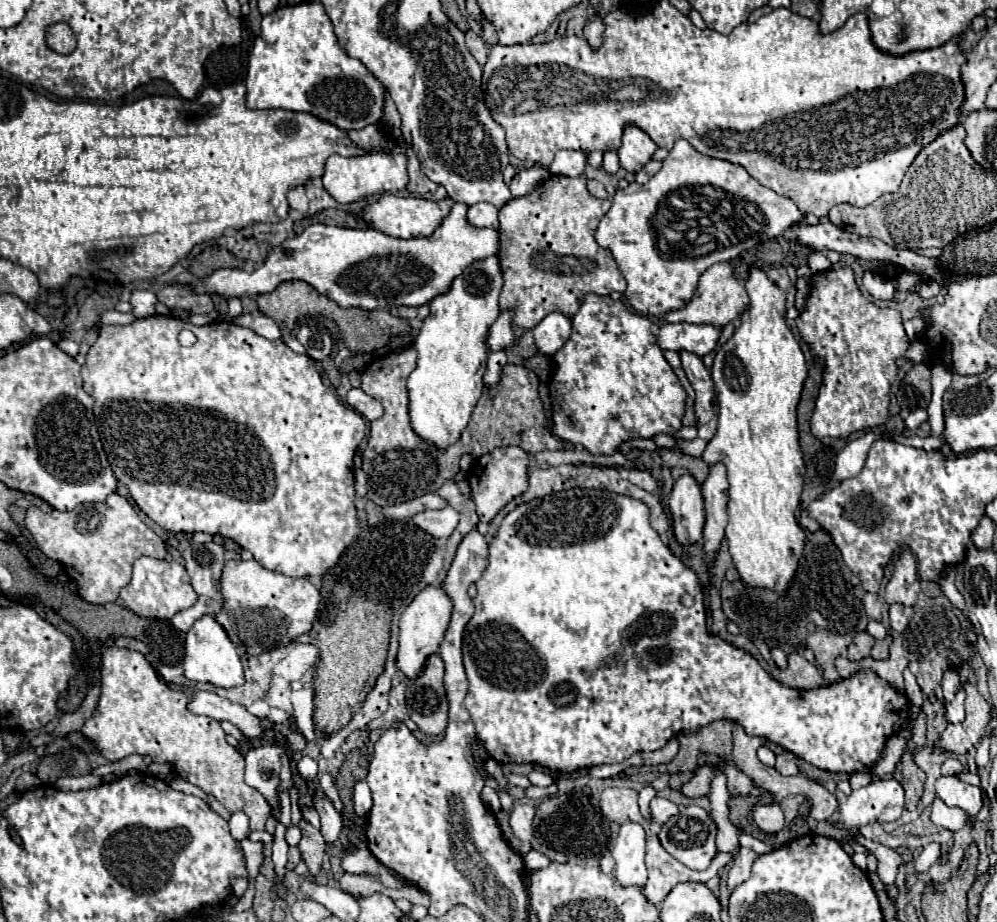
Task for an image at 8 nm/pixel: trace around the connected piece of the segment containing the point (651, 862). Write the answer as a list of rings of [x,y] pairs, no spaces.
[[[651,835],[647,839],[647,871],[649,871],[649,881],[643,887],[643,893],[647,895],[647,899],[655,905],[661,905],[663,899],[669,895],[669,891],[681,883],[681,881],[699,881],[699,883],[707,883],[711,877],[717,875],[717,871],[725,865],[731,865],[729,855],[717,855],[711,863],[709,869],[705,871],[691,871],[689,867],[685,867],[683,863],[675,861],[661,845],[657,835]]]

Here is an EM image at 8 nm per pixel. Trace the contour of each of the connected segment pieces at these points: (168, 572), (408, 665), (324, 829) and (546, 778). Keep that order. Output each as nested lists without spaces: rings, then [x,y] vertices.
[[[139,557],[133,563],[131,583],[121,591],[121,599],[123,599],[125,607],[129,607],[135,615],[139,615],[143,619],[171,619],[175,613],[189,609],[197,601],[197,593],[191,587],[189,575],[181,563]]]
[[[425,587],[403,611],[399,619],[399,653],[397,653],[397,669],[407,677],[415,679],[423,673],[425,661],[431,653],[439,651],[439,643],[449,627],[451,619],[451,603],[445,595],[443,587]]]
[[[323,799],[323,801],[315,801],[315,809],[317,809],[319,817],[321,817],[321,835],[325,837],[327,843],[335,841],[335,839],[339,837],[341,827],[343,827],[343,823],[341,823],[341,815],[335,811],[333,803],[327,801],[327,799]]]
[[[539,769],[531,771],[527,777],[529,777],[531,785],[539,785],[539,787],[547,787],[547,785],[553,783],[553,777],[549,773],[545,773],[545,771],[539,771]]]

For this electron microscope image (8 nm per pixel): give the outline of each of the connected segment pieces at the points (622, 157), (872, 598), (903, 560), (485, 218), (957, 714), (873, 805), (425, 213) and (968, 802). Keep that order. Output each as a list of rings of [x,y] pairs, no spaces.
[[[635,125],[625,127],[621,141],[623,143],[619,147],[619,161],[621,161],[621,167],[631,173],[641,171],[645,167],[645,163],[651,161],[655,149],[657,149],[655,141]]]
[[[867,593],[867,595],[863,597],[863,607],[865,607],[865,613],[867,613],[871,619],[881,621],[881,601],[879,601],[877,595]]]
[[[901,551],[893,561],[893,575],[885,587],[885,601],[913,605],[919,593],[919,575],[917,575],[917,559],[911,551]]]
[[[475,203],[467,211],[467,221],[479,229],[481,227],[495,227],[497,229],[497,225],[499,225],[497,209],[491,203]]]
[[[965,683],[957,691],[955,699],[947,705],[947,719],[951,723],[961,723],[965,719]]]
[[[881,779],[853,791],[839,807],[837,829],[859,829],[867,823],[897,821],[905,807],[903,787],[895,779]]]
[[[385,193],[381,199],[377,199],[371,205],[365,205],[365,209],[359,213],[359,219],[363,219],[371,229],[377,229],[385,235],[399,237],[399,239],[411,239],[421,235],[431,235],[441,223],[441,219],[449,213],[453,201],[445,199],[441,203],[427,201],[427,199],[415,199],[415,197],[395,197],[391,193]]]
[[[957,775],[939,777],[935,783],[937,797],[949,805],[967,811],[971,817],[981,809],[981,789],[961,781]]]

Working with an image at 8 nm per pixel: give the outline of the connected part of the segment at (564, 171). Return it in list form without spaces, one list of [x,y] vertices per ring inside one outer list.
[[[559,150],[554,157],[549,171],[552,175],[579,177],[585,169],[585,155],[581,151]]]

